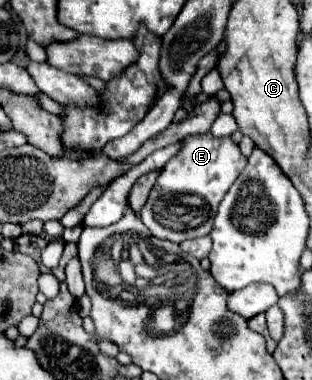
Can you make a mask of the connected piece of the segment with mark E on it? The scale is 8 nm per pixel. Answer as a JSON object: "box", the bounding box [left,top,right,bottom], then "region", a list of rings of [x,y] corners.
{"box":[139,132,247,244],"region":[[[205,132],[183,138],[179,152],[161,168],[159,178],[139,214],[141,222],[151,230],[153,236],[177,244],[189,238],[207,236],[219,202],[245,166],[247,156],[241,154],[231,136],[215,138]]]}

